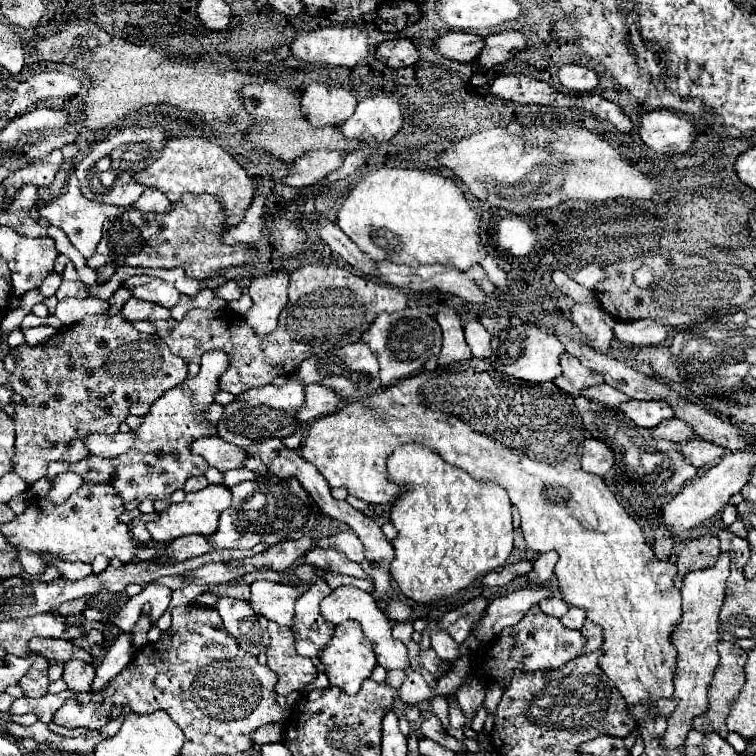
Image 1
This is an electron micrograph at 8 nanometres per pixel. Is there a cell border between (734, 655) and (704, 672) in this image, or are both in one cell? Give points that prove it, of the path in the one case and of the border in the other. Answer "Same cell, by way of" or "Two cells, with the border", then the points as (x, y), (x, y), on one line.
Two cells, with the border (693, 729), (693, 721), (697, 717), (706, 714), (709, 708), (708, 690), (720, 665), (720, 655), (717, 647), (721, 640)

